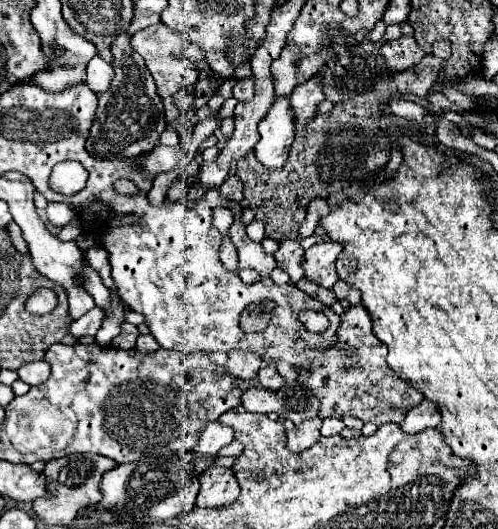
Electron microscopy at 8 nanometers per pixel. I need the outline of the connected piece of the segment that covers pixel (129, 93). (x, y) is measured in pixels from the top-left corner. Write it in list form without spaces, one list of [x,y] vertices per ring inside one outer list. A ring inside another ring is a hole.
[[[122,31],[110,45],[114,79],[110,87],[98,95],[96,115],[86,137],[86,151],[98,159],[126,159],[148,153],[156,147],[158,137],[166,129],[162,99],[156,93],[156,83],[144,65],[144,59],[130,47],[130,35]]]

